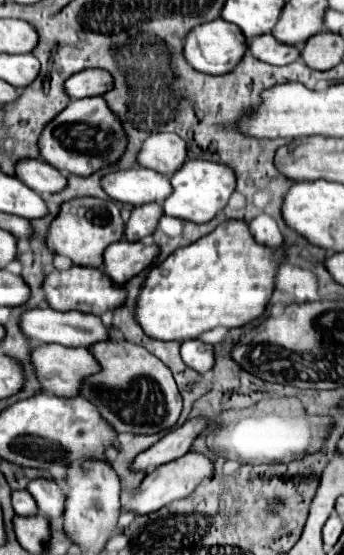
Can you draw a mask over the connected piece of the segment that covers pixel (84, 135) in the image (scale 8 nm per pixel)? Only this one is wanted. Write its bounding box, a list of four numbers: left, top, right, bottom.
[41,97,127,177]

